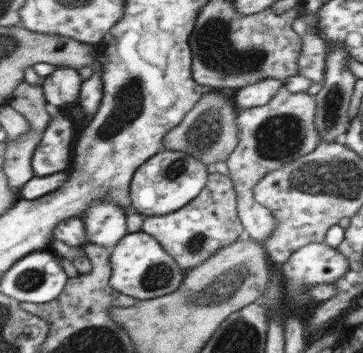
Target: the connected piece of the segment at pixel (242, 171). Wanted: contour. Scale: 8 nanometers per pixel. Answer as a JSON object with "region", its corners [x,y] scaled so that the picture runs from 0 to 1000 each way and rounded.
{"region":[[[785,244],[730,297],[667,312],[653,334],[656,408],[623,453],[631,499],[647,518],[658,555],[658,612],[683,671],[713,686],[738,674],[763,637],[760,612],[702,567],[702,530],[741,487],[774,479],[807,456],[860,436],[882,411],[871,326],[879,320],[873,280],[846,261],[802,263]]]}

